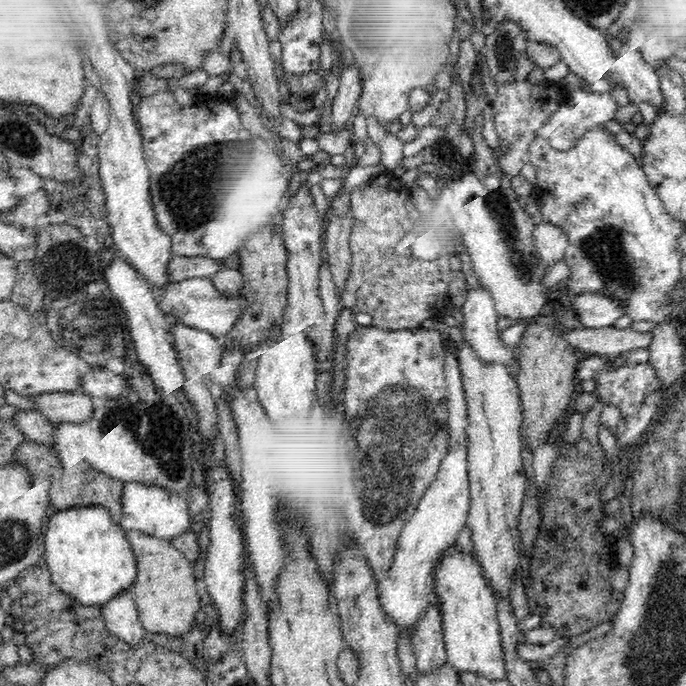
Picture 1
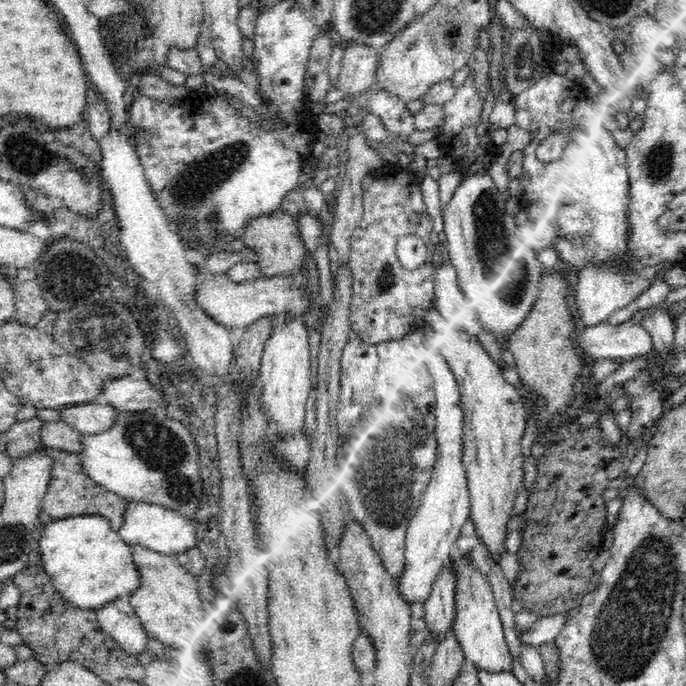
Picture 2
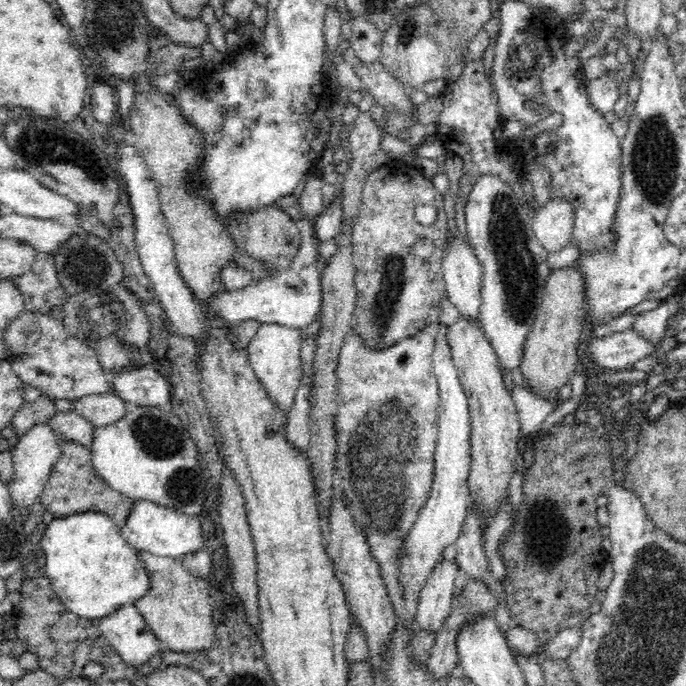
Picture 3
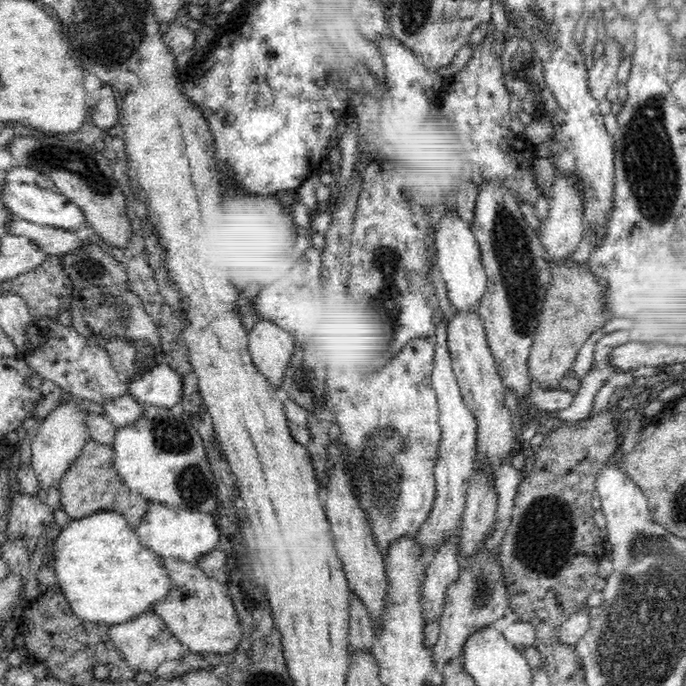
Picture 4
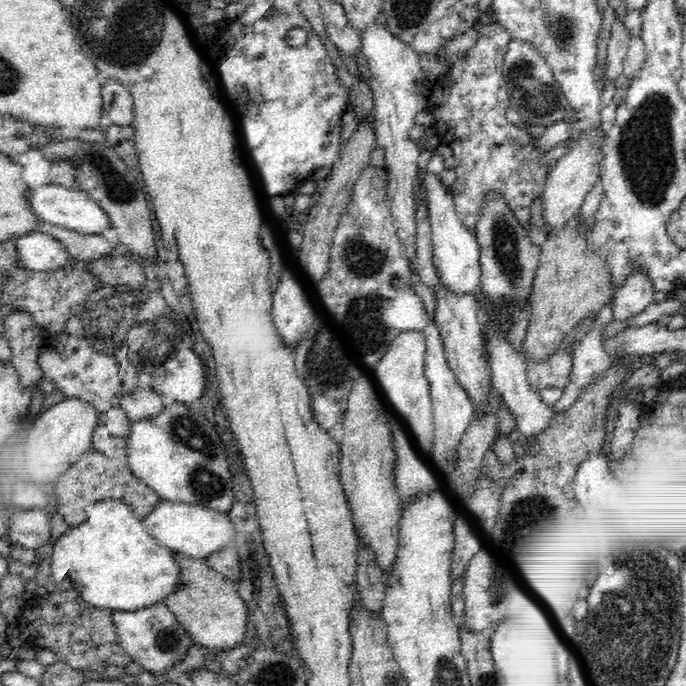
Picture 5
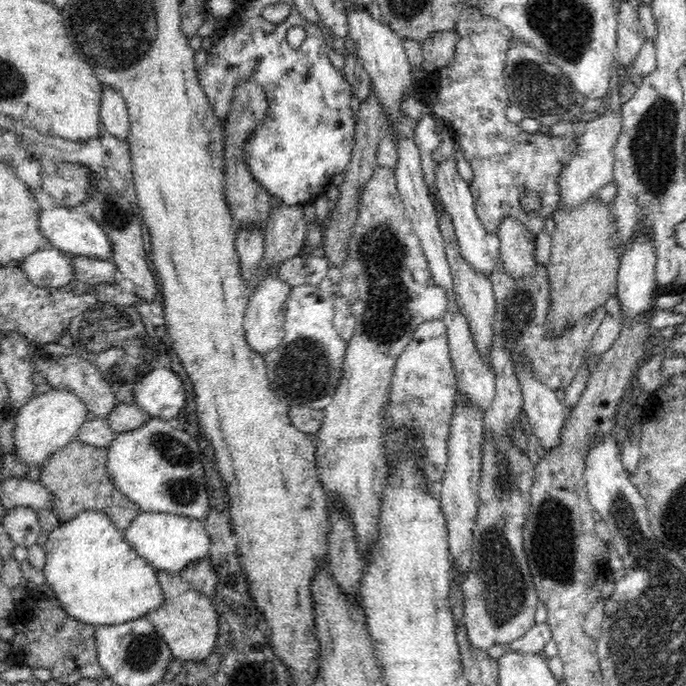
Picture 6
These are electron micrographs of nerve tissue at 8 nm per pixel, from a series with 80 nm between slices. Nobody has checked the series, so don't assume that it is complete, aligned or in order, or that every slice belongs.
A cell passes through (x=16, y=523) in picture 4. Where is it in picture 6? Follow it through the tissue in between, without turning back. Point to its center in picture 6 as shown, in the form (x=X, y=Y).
(x=23, y=526)

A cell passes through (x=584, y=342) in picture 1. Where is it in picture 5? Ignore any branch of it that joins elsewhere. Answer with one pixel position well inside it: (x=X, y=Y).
(x=650, y=340)

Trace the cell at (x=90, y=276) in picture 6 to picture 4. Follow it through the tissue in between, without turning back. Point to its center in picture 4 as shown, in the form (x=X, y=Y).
(x=54, y=241)

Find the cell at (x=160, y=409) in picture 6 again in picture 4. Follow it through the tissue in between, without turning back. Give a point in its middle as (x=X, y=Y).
(x=162, y=386)

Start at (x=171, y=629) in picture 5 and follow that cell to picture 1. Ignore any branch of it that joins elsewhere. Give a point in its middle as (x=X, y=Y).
(x=122, y=616)

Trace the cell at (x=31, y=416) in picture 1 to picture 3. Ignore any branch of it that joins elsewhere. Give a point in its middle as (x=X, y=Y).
(x=75, y=429)

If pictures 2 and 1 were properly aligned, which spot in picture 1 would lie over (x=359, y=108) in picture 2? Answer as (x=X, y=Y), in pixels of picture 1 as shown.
(x=356, y=112)

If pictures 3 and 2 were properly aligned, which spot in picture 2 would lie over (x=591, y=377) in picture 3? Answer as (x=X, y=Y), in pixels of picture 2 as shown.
(x=600, y=367)

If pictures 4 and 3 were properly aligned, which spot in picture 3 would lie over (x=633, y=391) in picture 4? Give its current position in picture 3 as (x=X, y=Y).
(x=634, y=384)

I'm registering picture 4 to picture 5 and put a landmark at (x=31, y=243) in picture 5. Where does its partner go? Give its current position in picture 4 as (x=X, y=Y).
(x=19, y=244)

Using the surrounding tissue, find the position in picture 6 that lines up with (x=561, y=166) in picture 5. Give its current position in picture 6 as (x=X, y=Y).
(x=568, y=164)

